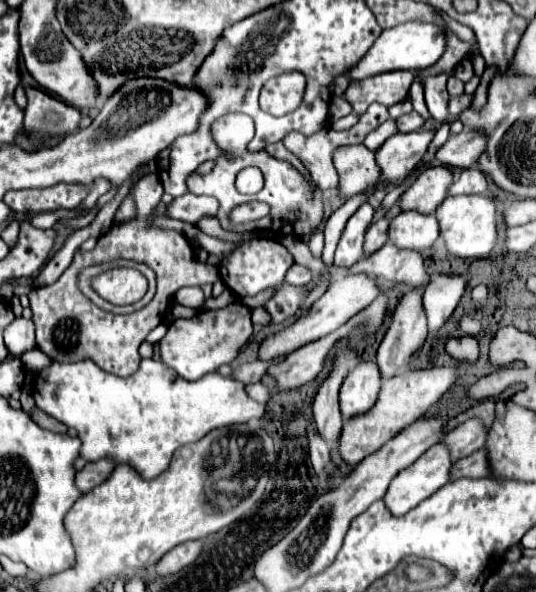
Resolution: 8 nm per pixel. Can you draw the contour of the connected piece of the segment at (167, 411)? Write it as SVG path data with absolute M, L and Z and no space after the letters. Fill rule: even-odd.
M89 359L79 363L53 361L41 373L37 373L33 397L37 407L41 407L45 413L55 417L63 425L73 427L77 431L77 437L81 439L79 457L83 457L85 461L111 459L115 465L125 463L133 467L143 479L153 479L159 473L163 473L177 447L193 443L217 427L249 423L251 419L259 419L265 413L265 405L253 401L245 393L245 385L239 381L221 377L219 373L209 373L199 381L187 381L181 379L171 367L165 367L165 363L155 359L143 359L139 371L127 379L101 371Z

